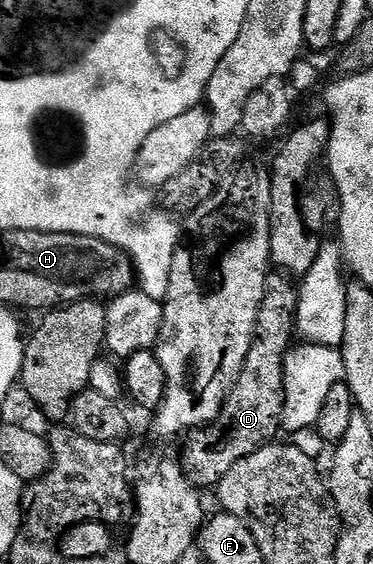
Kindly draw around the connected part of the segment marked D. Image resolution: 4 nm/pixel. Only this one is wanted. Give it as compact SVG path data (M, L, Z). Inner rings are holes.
M269 274L258 309L256 331L252 335L252 344L248 356L244 358L240 375L216 419L199 428L184 447L182 466L193 487L215 488L233 465L277 438L276 431L281 430L280 413L284 403L284 358L290 346L288 334L291 336L294 331L297 294L297 284L287 274Z

